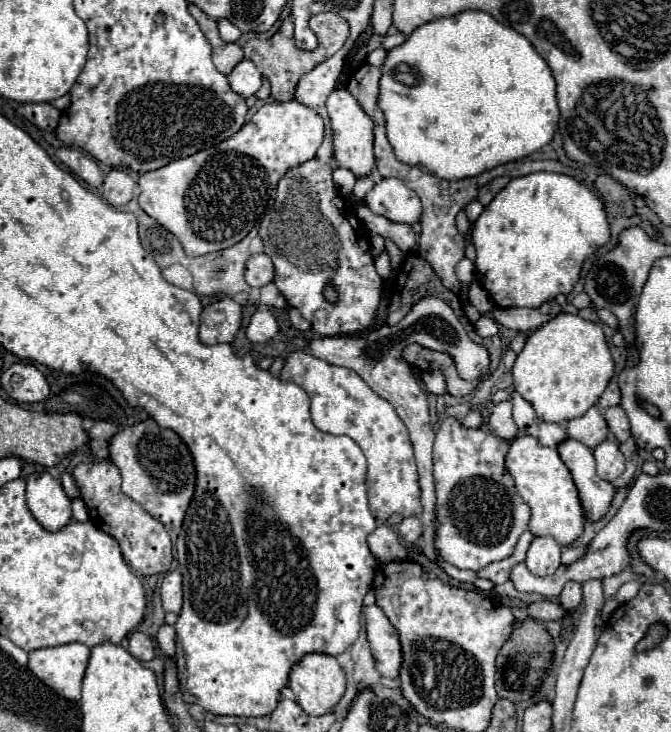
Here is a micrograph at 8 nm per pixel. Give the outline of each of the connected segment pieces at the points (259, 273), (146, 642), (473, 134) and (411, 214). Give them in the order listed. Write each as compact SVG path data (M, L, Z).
M265 253L255 255L255 257L251 257L247 261L245 281L251 287L263 287L263 285L273 281L273 263L271 263L271 259Z
M133 631L129 635L129 653L141 661L149 661L155 657L155 647L153 641L141 633L141 631Z
M463 11L451 17L439 17L433 19L421 27L417 27L405 43L397 45L395 49L387 51L387 59L381 67L381 81L379 81L379 95L377 95L377 105L385 115L385 129L387 129L387 139L393 147L393 153L399 161L415 167L423 167L425 171L441 177L441 179L465 179L471 175L479 175L487 169L493 169L497 165L527 157L535 151L539 151L543 145L547 145L553 139L555 125L559 119L559 107L557 107L557 97L555 97L555 79L551 75L551 69L547 63L541 59L541 55L533 49L533 45L517 31L511 27L499 23L495 17L491 17L485 11Z
M383 179L367 193L367 207L395 223L413 225L421 217L421 201L401 179Z

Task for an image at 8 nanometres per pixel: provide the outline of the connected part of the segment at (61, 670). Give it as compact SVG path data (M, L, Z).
M65 643L29 651L29 669L53 691L65 699L81 699L81 681L89 661L89 647L83 643Z

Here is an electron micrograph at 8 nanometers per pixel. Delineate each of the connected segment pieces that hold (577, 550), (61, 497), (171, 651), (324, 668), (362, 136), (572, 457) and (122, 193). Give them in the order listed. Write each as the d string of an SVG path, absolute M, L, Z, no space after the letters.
M579 545L579 547L569 547L569 549L563 549L563 553L561 553L561 561L567 565L567 563L573 563L573 561L577 561L577 557L581 555L581 553L585 553L585 549L587 549L587 545Z
M47 471L27 477L25 497L33 517L49 531L61 529L71 519L71 501L59 479Z
M163 623L161 629L159 629L159 633L157 633L157 641L161 645L163 655L175 657L175 629L173 629L173 625Z
M307 653L291 667L287 685L297 695L297 703L303 707L303 711L307 711L309 715L325 715L345 693L345 673L333 655Z
M335 89L327 99L327 111L331 117L331 129L333 129L333 149L335 149L335 161L339 167L345 167L355 173L355 177L365 177L375 169L375 157L373 157L373 121L369 115L359 107L355 97L347 89Z
M567 439L557 447L557 451L573 475L585 519L601 521L617 495L615 485L597 477L593 451L589 447L583 447L583 443Z
M111 169L103 181L101 195L113 207L123 207L131 201L133 189L135 189L135 179L127 171Z

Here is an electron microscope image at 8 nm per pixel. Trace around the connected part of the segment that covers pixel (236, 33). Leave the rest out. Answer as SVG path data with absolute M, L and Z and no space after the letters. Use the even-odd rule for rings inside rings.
M217 19L217 27L219 27L219 35L223 41L237 41L241 37L241 31L229 21L229 19Z

